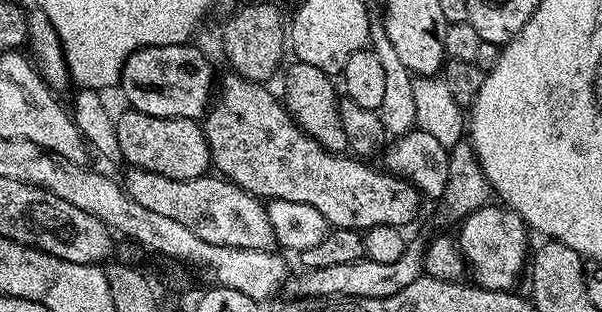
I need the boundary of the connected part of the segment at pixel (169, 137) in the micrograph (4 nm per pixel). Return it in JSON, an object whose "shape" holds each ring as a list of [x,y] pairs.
{"shape":[[[132,108],[126,111],[122,118],[116,119],[116,128],[120,157],[125,157],[130,167],[172,178],[175,182],[202,177],[210,169],[209,145],[200,121],[147,116]]]}

